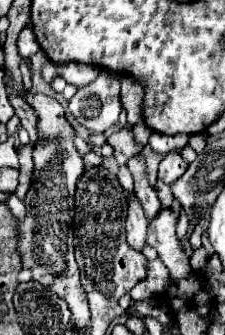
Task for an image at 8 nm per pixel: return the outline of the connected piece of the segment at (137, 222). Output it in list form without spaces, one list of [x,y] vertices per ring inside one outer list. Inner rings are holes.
[[[128,194],[128,216],[126,216],[126,236],[128,236],[128,244],[136,250],[142,250],[142,246],[146,244],[146,224],[148,218],[142,212],[140,200],[136,198],[136,194]]]

